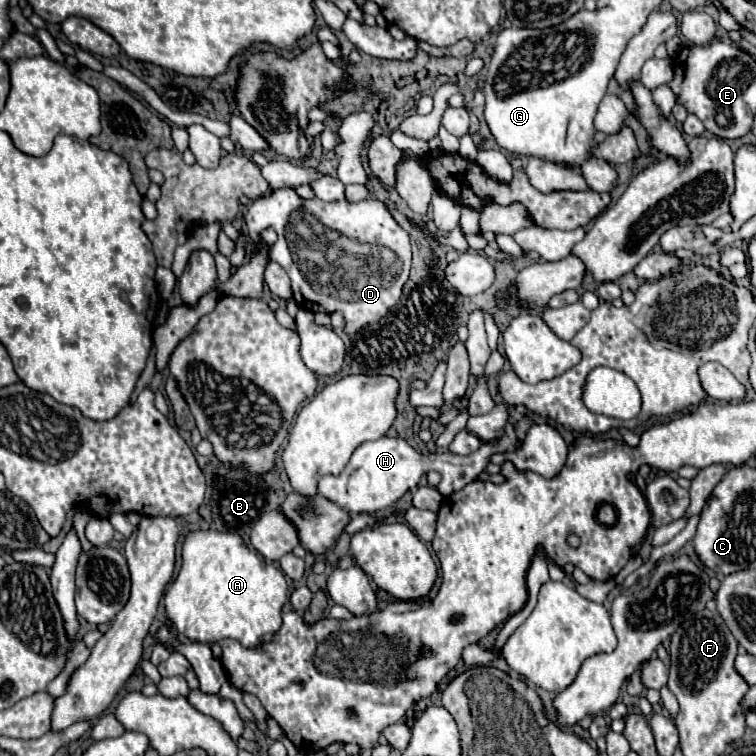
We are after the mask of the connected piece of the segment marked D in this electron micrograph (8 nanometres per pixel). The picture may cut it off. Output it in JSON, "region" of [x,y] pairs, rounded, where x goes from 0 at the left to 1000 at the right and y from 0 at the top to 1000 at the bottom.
{"region":[[[365,250],[352,261],[336,263],[323,292],[331,319],[344,327],[344,308],[360,300],[368,308],[368,319],[354,329],[354,343],[373,351],[373,356],[386,369],[386,385],[394,406],[407,411],[455,411],[458,440],[471,440],[479,430],[489,425],[503,425],[519,403],[526,401],[532,380],[542,361],[542,316],[540,308],[524,295],[511,269],[500,263],[481,263],[474,269],[444,266],[431,269],[423,263],[399,263],[389,250]]]}

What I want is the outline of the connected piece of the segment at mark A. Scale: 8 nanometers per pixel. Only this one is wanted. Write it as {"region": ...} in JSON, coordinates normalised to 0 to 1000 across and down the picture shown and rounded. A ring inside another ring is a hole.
{"region":[[[257,702],[246,710],[241,721],[241,753],[233,769],[220,782],[217,798],[222,819],[230,824],[233,835],[251,848],[262,851],[288,851],[294,845],[312,845],[320,856],[344,858],[352,840],[368,837],[373,827],[373,803],[381,792],[381,774],[376,758],[360,745],[349,742],[328,726],[320,713],[310,705],[288,702]]]}

